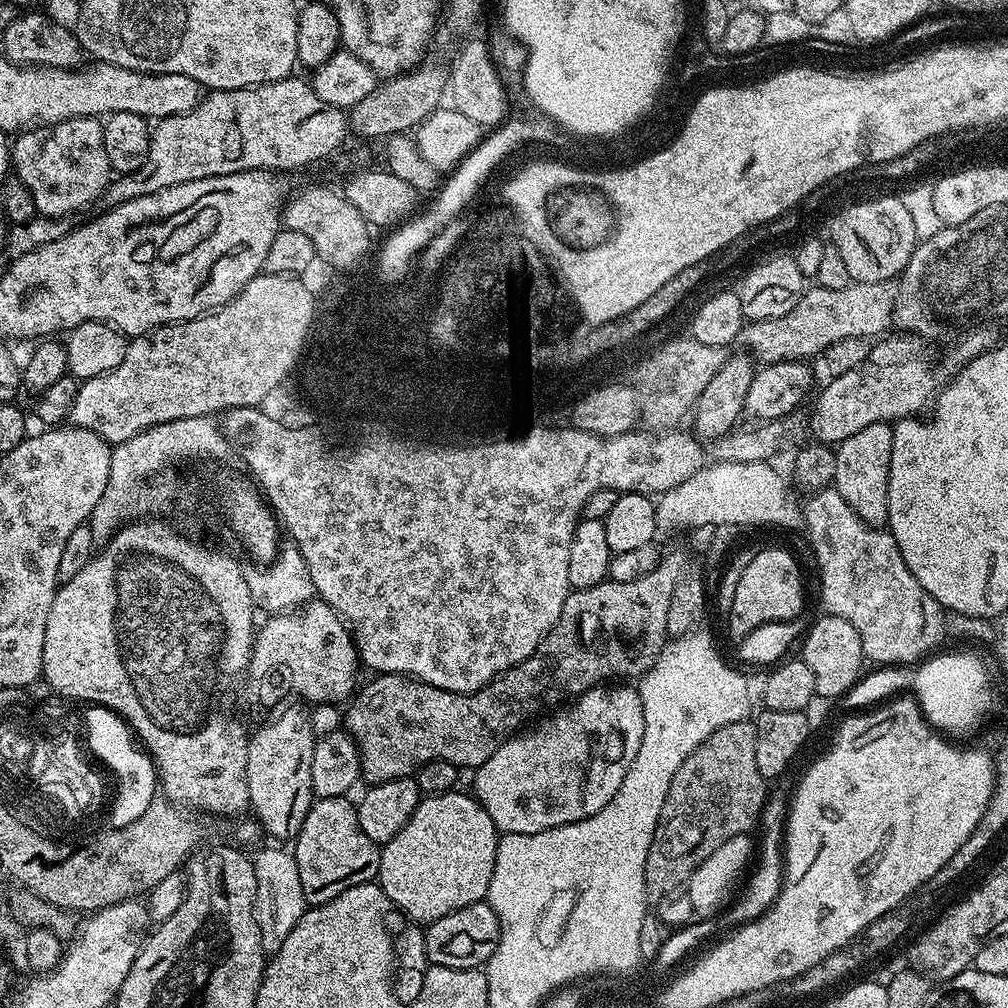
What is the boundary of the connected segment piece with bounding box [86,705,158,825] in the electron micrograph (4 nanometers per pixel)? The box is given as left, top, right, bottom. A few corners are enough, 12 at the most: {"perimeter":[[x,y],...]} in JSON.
{"perimeter":[[91,705],[91,749],[120,772],[114,822],[129,825],[157,793],[151,757],[116,712]]}

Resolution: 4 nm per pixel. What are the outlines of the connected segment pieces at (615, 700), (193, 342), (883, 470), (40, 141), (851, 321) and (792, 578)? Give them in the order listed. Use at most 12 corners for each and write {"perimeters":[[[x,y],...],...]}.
{"perimeters":[[[635,687],[591,688],[472,780],[497,833],[590,818],[642,746]],[[294,276],[131,337],[68,420],[115,446],[263,405],[318,316]],[[893,425],[835,449],[834,487],[867,524],[888,519]],[[103,123],[33,126],[10,168],[39,215],[75,217],[113,175]],[[889,282],[812,286],[790,314],[745,323],[761,365],[808,362],[893,323]],[[784,548],[754,551],[726,619],[736,642],[795,620],[804,580]]]}

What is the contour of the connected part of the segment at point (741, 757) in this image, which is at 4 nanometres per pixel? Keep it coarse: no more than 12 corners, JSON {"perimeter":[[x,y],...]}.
{"perimeter":[[756,725],[678,766],[646,854],[648,897],[761,823]]}

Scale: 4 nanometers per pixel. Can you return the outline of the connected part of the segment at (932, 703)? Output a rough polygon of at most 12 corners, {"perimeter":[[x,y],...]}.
{"perimeter":[[970,652],[867,671],[842,698],[875,707],[892,684],[936,731],[987,723],[987,665]]}

